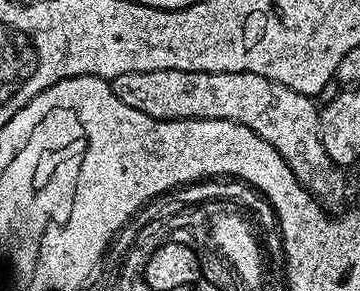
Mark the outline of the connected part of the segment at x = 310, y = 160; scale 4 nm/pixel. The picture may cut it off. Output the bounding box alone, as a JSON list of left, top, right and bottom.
[110,69,343,199]

